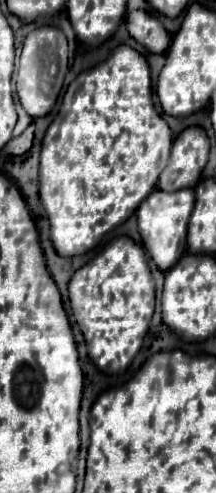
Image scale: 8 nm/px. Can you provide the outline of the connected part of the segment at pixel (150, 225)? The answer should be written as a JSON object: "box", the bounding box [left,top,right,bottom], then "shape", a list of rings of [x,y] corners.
{"box":[137,189,193,271],"shape":[[[155,189],[137,209],[137,223],[141,239],[157,263],[161,271],[173,267],[173,263],[185,253],[187,245],[187,221],[193,211],[193,189],[179,189],[179,191],[163,191]]]}

